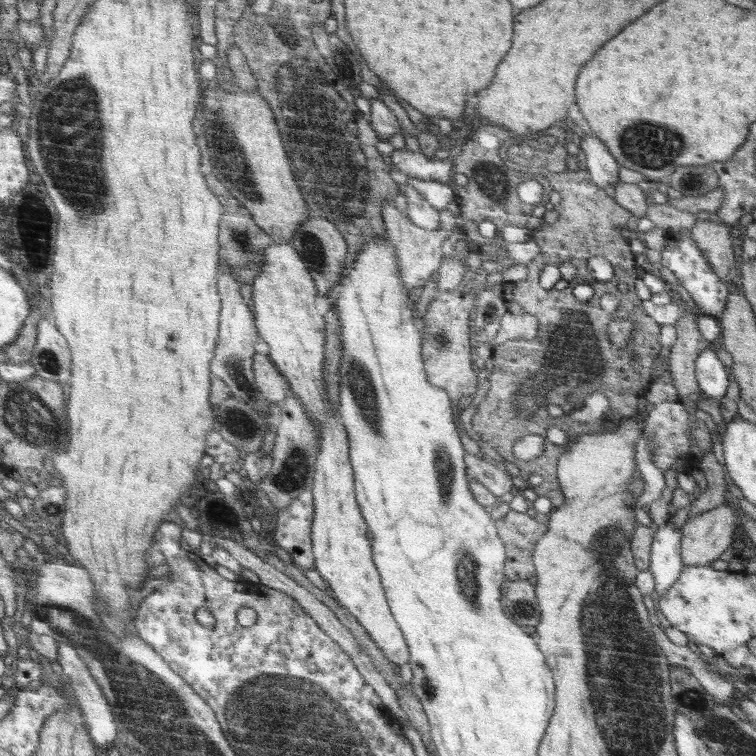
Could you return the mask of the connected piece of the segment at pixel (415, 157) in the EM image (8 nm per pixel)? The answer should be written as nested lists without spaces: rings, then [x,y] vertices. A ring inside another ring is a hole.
[[[406,147],[394,149],[391,158],[396,169],[407,174],[409,178],[420,178],[425,184],[429,180],[438,180],[455,187],[452,158],[431,159],[420,150],[412,151]]]

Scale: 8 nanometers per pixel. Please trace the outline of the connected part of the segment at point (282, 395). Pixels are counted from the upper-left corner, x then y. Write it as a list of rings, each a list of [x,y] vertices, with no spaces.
[[[256,353],[253,358],[253,372],[256,385],[260,394],[270,404],[282,404],[286,399],[286,392],[290,390],[286,378],[280,376],[280,372],[274,368],[274,364],[268,360],[269,356]]]

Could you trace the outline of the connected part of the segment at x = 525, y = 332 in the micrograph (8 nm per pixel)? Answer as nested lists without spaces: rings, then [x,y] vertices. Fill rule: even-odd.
[[[506,311],[501,318],[501,323],[496,336],[488,342],[492,348],[506,341],[515,341],[516,339],[537,338],[537,331],[540,330],[541,322],[535,315],[524,313],[515,315]]]

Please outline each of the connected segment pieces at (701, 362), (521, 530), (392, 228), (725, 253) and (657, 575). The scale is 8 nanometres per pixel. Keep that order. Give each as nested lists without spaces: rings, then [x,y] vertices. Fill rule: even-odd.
[[[705,348],[695,358],[696,382],[701,393],[708,397],[724,397],[730,380],[724,364],[716,356],[714,348]]]
[[[512,512],[497,522],[500,538],[507,543],[509,565],[506,573],[511,581],[524,580],[535,574],[534,552],[540,538],[547,532],[544,522],[536,522],[526,513]]]
[[[394,201],[383,202],[383,222],[386,224],[385,238],[388,239],[396,251],[400,267],[401,279],[406,282],[408,290],[416,293],[433,275],[441,265],[444,255],[442,243],[452,234],[462,231],[456,224],[456,217],[448,209],[440,211],[441,225],[438,230],[426,230],[416,226],[408,214],[398,211]]]
[[[716,218],[710,220],[697,220],[691,228],[693,239],[700,246],[712,270],[724,280],[734,264],[734,250],[732,238],[724,224],[718,224]]]
[[[672,510],[664,527],[656,528],[656,534],[651,544],[651,561],[649,570],[654,577],[655,598],[668,592],[681,576],[685,564],[681,561],[682,534],[681,529],[672,527],[670,519],[674,516]]]

